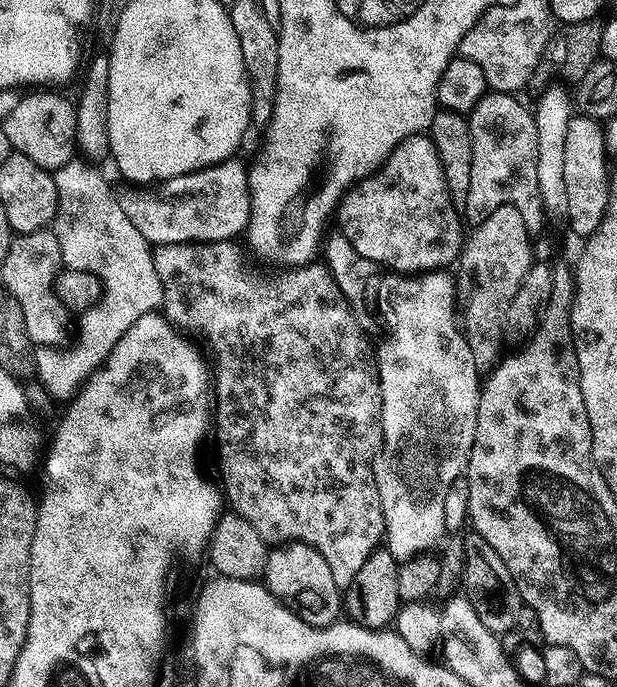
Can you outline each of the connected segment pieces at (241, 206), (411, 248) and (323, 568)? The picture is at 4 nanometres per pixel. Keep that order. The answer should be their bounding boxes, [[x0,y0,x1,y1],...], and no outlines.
[[118,158,252,244],[334,134,462,274],[262,544,342,628]]

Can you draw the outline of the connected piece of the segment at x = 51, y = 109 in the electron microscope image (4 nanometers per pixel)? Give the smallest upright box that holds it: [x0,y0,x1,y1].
[2,90,77,174]

